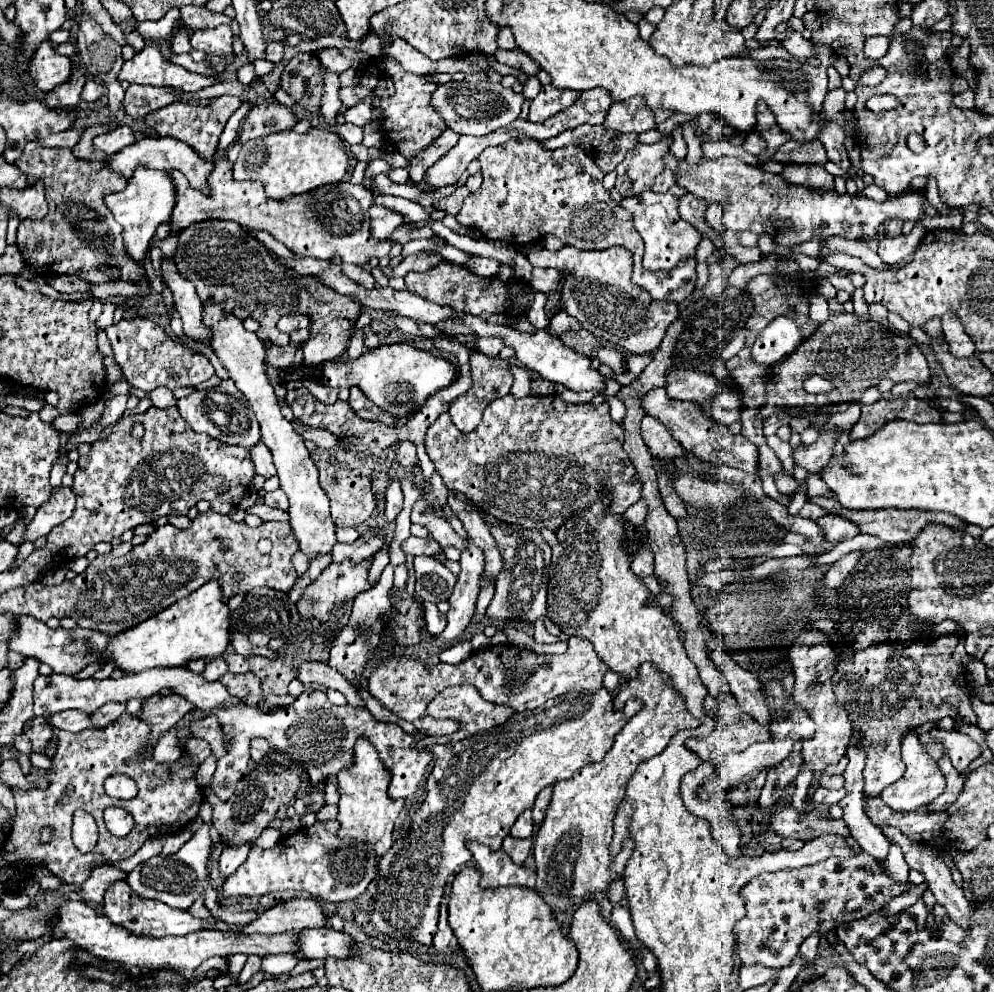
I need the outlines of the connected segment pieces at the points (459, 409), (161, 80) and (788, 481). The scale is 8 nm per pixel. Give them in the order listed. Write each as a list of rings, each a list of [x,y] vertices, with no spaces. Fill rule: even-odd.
[[[474,350],[472,356],[470,356],[470,364],[472,364],[472,388],[468,388],[468,392],[464,392],[454,402],[450,402],[450,410],[448,410],[448,414],[452,416],[452,422],[456,424],[456,428],[464,430],[464,432],[474,430],[478,426],[486,406],[492,400],[502,398],[504,394],[508,394],[510,386],[512,386],[512,374],[510,374],[510,368],[508,368],[508,364],[504,360],[488,358],[482,352]]]
[[[144,48],[142,52],[136,52],[132,60],[124,62],[118,80],[148,86],[174,86],[180,90],[200,90],[204,86],[220,82],[222,76],[218,74],[206,78],[200,74],[192,74],[178,64],[166,62],[156,48]]]
[[[788,472],[776,474],[774,480],[776,480],[776,486],[778,486],[778,490],[780,490],[782,494],[794,494],[794,490],[796,490],[796,486],[798,486],[798,482],[794,480],[794,476],[788,474]]]

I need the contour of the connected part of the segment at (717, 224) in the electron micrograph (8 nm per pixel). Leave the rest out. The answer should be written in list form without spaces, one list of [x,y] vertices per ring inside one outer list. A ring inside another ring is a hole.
[[[716,203],[709,204],[705,216],[710,227],[720,234],[723,230],[722,207]]]

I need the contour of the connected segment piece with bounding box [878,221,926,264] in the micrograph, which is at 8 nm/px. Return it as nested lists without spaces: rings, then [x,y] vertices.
[[[920,221],[914,224],[914,228],[910,234],[900,234],[896,237],[884,237],[878,244],[878,256],[886,262],[886,264],[898,264],[900,260],[904,260],[906,256],[910,256],[916,246],[920,244],[920,240],[924,238],[926,228]]]

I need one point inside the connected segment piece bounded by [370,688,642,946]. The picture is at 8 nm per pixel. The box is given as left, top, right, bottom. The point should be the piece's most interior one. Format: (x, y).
(478, 787)

